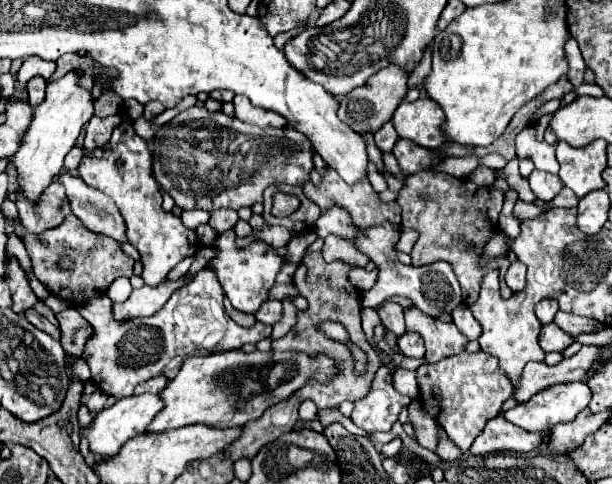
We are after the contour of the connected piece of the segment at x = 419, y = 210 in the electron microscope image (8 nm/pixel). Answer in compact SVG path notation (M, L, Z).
M422 170L418 174L408 176L406 184L398 194L398 204L402 206L402 226L416 228L420 232L420 238L410 254L414 266L426 266L438 260L452 264L454 274L462 286L462 298L466 306L476 302L480 280L490 270L498 270L500 274L502 298L512 296L512 290L504 282L504 272L510 266L506 258L494 260L484 268L478 268L478 256L498 224L498 212L490 210L490 188L476 186L470 180L458 180L444 172Z

